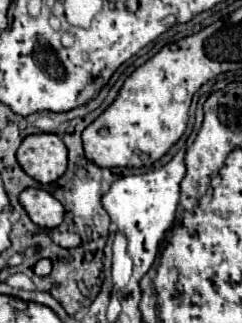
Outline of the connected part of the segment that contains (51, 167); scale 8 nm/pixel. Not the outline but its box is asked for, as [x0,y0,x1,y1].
[17,133,67,185]

